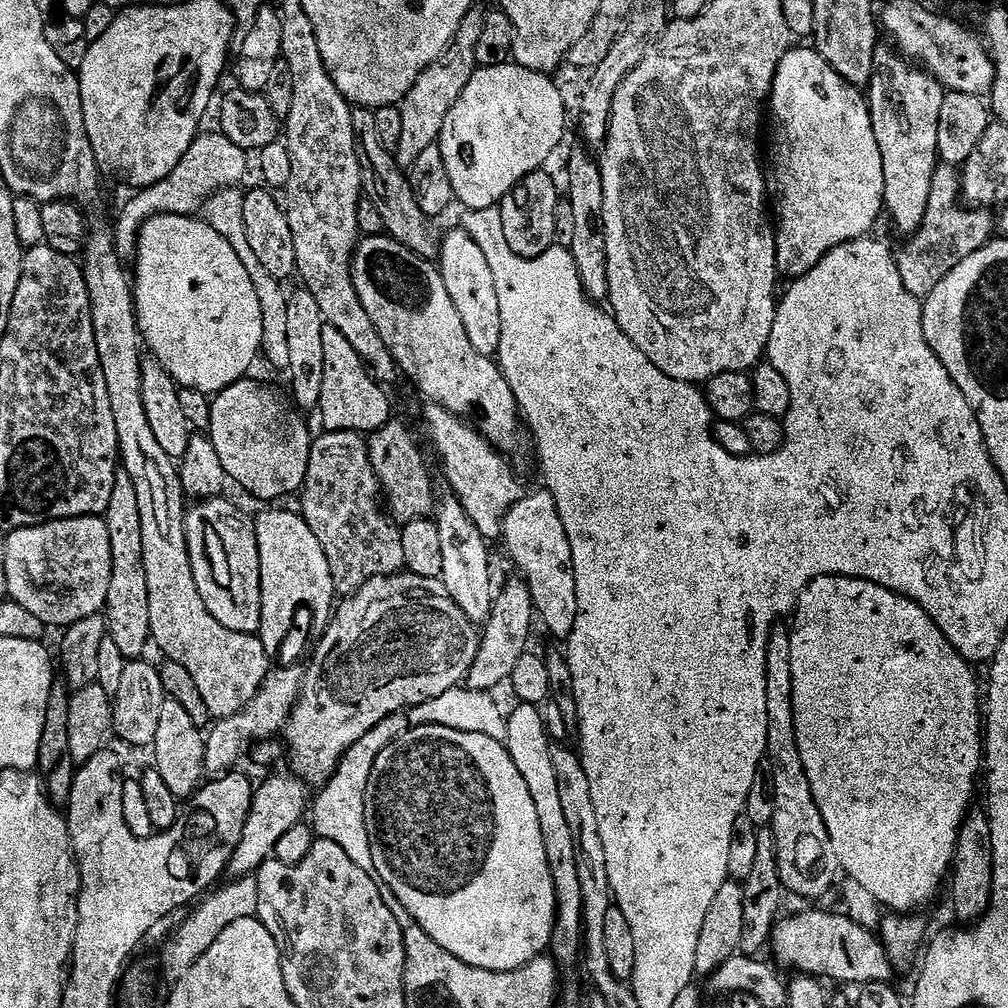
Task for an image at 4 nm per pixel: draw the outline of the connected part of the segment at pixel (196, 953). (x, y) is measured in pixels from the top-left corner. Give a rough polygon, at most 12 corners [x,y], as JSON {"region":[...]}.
{"region":[[255,875],[221,883],[164,948],[164,972],[185,976],[218,934],[256,916]]}

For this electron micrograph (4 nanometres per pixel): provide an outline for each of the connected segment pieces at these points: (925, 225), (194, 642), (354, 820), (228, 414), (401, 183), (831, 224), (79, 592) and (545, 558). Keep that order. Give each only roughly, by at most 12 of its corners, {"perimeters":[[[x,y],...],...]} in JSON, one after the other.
{"perimeters":[[[937,167],[920,229],[896,252],[902,286],[927,298],[993,236],[962,203],[961,173]],[[108,228],[82,267],[122,471],[134,478],[151,643],[212,718],[270,671],[226,630],[190,566],[177,461],[142,406],[130,276]],[[403,715],[362,734],[319,789],[310,823],[372,872],[366,790]],[[252,379],[211,397],[206,435],[233,485],[303,489],[314,432]],[[352,109],[363,195],[387,235],[435,261],[442,228],[378,142],[373,109]],[[815,47],[772,83],[776,271],[882,216],[865,93]],[[103,516],[7,533],[7,595],[63,630],[105,611]],[[546,490],[521,496],[502,544],[560,642],[578,618],[566,526]]]}

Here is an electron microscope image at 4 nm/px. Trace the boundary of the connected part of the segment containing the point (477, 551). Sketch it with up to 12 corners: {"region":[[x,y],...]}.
{"region":[[451,494],[434,519],[454,606],[477,626],[492,609],[489,541]]}

